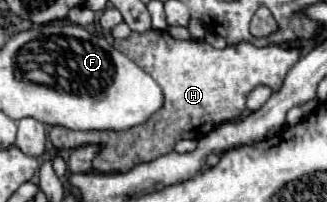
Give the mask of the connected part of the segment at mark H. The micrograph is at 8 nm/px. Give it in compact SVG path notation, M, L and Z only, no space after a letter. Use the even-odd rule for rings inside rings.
M154 29L146 33L132 33L126 39L116 39L114 47L130 57L162 87L164 105L146 123L126 131L70 131L66 127L52 127L50 141L56 149L76 149L88 143L104 143L104 153L94 159L94 169L100 173L126 173L142 161L152 161L174 151L174 143L180 139L200 139L214 125L242 117L248 93L258 85L268 85L278 91L284 75L300 55L298 49L280 45L258 49L248 41L226 49L214 49L204 41L180 41L166 31Z

